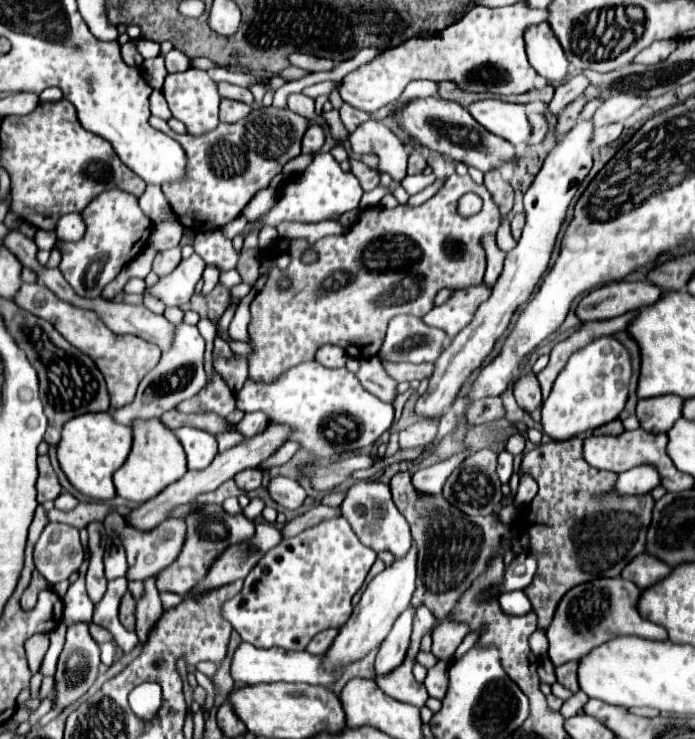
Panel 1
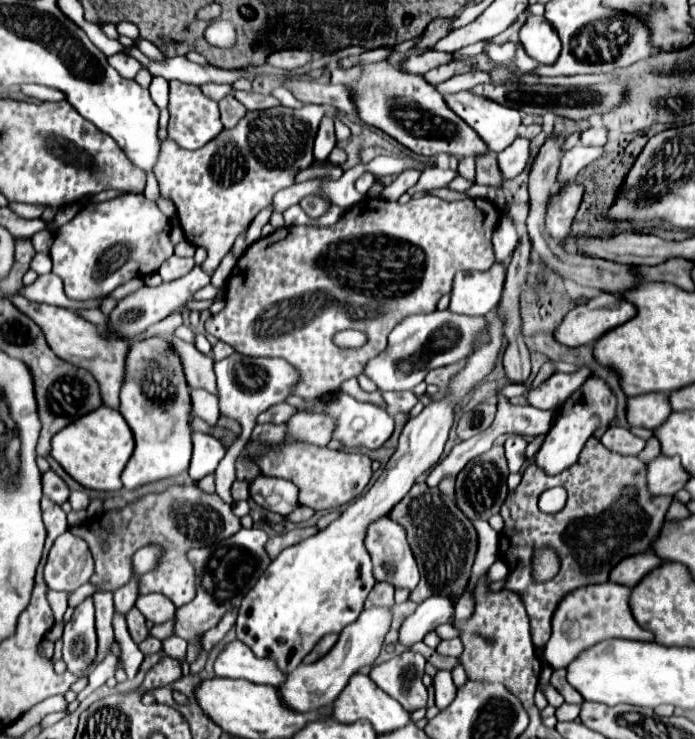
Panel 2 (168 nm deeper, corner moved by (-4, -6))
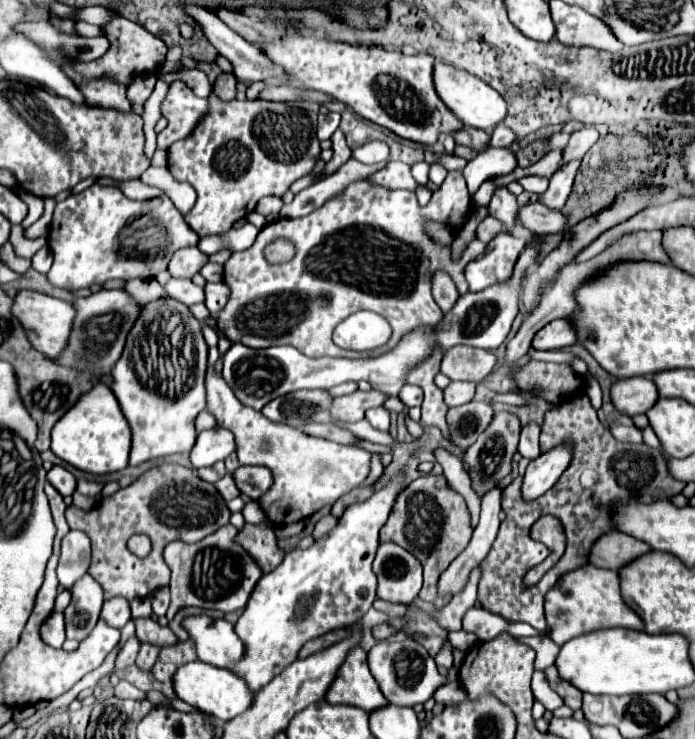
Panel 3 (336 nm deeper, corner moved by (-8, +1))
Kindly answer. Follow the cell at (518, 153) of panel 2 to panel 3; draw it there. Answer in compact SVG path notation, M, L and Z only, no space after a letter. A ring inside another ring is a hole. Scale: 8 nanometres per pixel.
M491 147L481 151L475 159L469 161L469 165L463 169L463 175L467 179L467 188L471 197L477 193L479 185L491 177L501 177L511 173L517 167L517 159L511 149L507 147Z

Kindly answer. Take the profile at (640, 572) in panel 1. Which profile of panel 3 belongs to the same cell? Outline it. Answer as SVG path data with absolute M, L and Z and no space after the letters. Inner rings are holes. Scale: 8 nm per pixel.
M607 531L603 537L597 539L597 543L593 543L587 559L595 567L619 571L625 563L633 561L635 557L647 551L651 551L647 543L619 531Z

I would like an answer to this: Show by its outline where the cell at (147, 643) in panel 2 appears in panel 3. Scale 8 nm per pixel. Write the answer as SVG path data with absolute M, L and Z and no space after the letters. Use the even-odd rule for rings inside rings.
M141 645L141 651L137 655L135 665L141 671L151 671L153 665L155 665L155 661L157 661L157 655L159 655L159 649L153 649L153 645Z

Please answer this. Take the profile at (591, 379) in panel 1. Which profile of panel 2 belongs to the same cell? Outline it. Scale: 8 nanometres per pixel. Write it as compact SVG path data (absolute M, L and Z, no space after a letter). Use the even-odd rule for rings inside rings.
M589 376L567 400L565 404L557 410L555 422L551 430L545 436L545 442L537 454L537 464L549 472L551 476L557 472L563 472L569 468L573 462L577 462L577 456L583 448L583 444L593 436L593 432L601 426L609 426L611 420L615 418L617 412L617 396L611 390L611 386L597 376Z

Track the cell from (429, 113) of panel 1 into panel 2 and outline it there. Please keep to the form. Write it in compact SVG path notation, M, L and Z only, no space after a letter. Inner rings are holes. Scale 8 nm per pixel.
M375 62L369 66L353 66L349 70L335 68L331 74L331 82L333 84L341 82L351 88L357 88L357 96L359 96L357 108L359 108L361 120L375 128L381 128L385 134L389 134L391 138L395 138L399 144L403 144L405 148L409 148L415 154L435 156L435 154L445 152L445 154L457 156L457 158L467 158L467 156L483 156L489 152L487 144L477 136L477 132L473 132L473 128L469 128L469 124L465 124L465 120L461 120L453 110L447 108L443 96L423 76L405 74L389 62Z

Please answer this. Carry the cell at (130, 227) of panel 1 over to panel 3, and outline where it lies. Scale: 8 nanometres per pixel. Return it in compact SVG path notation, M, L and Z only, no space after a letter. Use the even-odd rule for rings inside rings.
M93 185L81 193L59 201L53 213L51 229L49 229L49 249L53 253L53 267L47 273L51 285L61 289L81 289L91 285L103 285L109 279L151 279L159 271L165 271L171 255L177 249L197 245L199 237L189 229L179 209L171 203L169 197L155 197L147 201L131 201L117 187Z

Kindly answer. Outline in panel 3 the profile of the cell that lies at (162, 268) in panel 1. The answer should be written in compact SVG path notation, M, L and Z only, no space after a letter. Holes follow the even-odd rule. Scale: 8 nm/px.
M197 247L179 249L169 263L169 273L173 277L193 277L209 261L209 255L201 253Z

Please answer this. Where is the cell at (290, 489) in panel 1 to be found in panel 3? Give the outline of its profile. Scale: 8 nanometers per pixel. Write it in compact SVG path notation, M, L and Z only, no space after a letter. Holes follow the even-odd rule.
M237 467L231 475L239 491L251 499L261 497L261 493L271 485L271 473L265 467Z

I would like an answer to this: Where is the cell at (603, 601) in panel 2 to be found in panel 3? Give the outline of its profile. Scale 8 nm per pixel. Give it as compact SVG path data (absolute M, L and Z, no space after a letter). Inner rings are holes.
M583 565L581 569L565 573L553 589L545 595L545 617L547 617L547 637L557 645L567 643L573 637L585 635L597 629L625 627L625 629L643 629L643 621L629 609L619 593L619 575L617 571L597 569L593 565Z

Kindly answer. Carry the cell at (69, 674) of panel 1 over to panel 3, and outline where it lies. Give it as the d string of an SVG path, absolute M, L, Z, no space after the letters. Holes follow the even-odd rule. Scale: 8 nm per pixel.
M85 573L85 577L75 581L75 585L71 587L71 603L65 609L67 639L83 641L87 633L95 627L101 605L103 589L89 573Z

